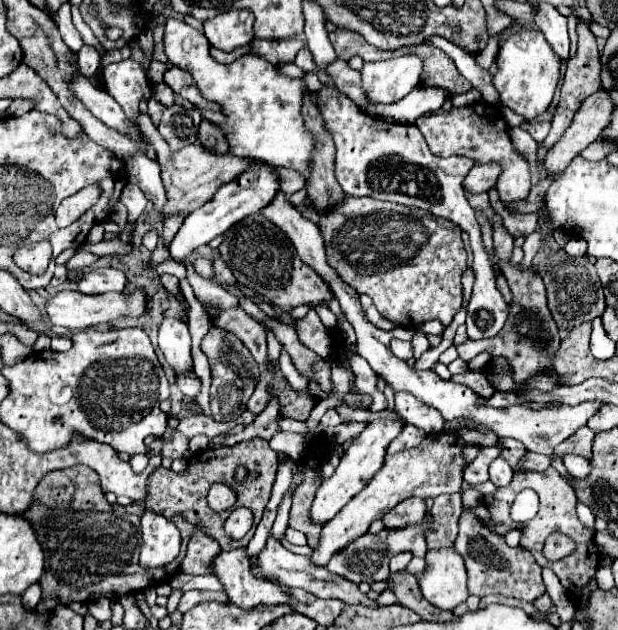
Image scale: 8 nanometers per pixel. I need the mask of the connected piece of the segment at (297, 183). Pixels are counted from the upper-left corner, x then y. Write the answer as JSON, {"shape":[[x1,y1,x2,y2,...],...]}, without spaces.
{"shape":[[271,166,271,168,273,170,279,170,279,174,283,174,283,192,287,196,293,194,293,192,297,192,297,190,301,190,301,188,305,188,305,180,299,178,293,170,281,170,277,166]]}

